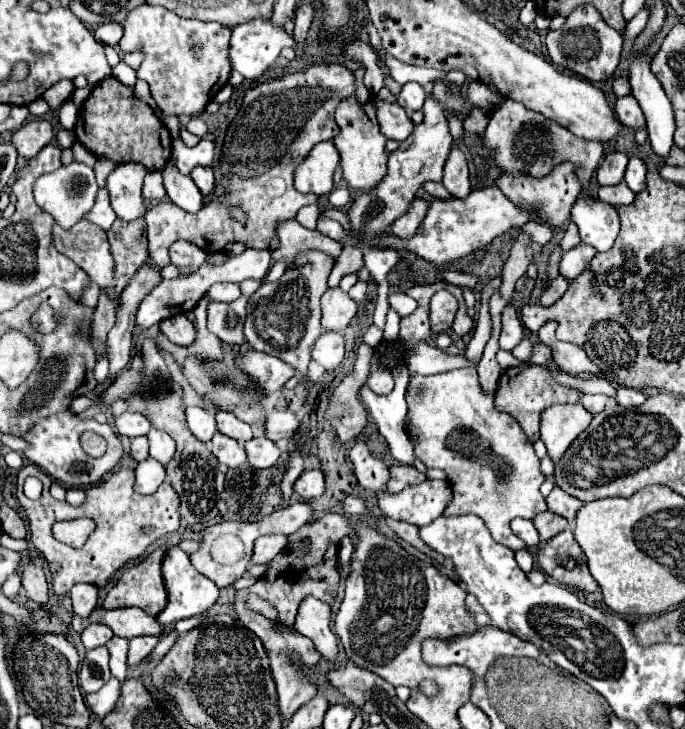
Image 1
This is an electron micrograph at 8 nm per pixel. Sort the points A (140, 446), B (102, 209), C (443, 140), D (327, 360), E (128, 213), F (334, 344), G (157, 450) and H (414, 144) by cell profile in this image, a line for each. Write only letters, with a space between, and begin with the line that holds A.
A
B
C H
D F
E
G

